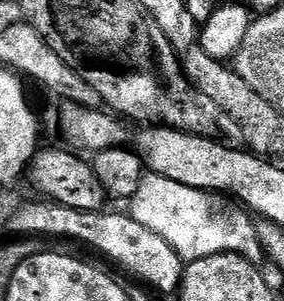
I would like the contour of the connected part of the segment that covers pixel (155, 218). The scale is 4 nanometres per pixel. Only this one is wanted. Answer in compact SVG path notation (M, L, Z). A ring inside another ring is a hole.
M149 172L142 175L127 212L147 229L166 239L184 263L227 252L238 253L256 266L264 261L254 219L240 205L220 194L195 190Z

